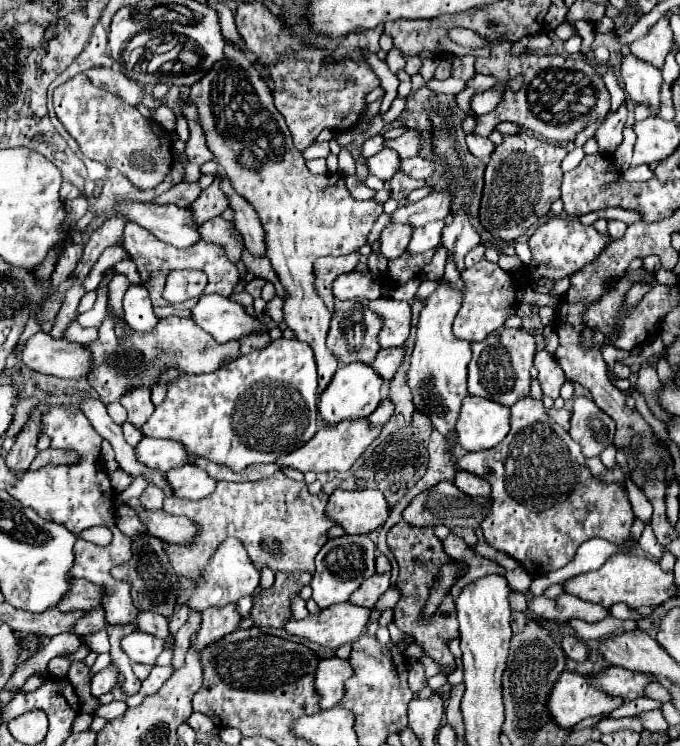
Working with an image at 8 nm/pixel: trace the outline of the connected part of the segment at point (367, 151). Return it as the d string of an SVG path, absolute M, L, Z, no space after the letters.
M375 135L375 137L367 139L367 141L363 143L363 157L369 159L371 155L379 153L383 147L385 147L385 139L383 139L383 135Z

